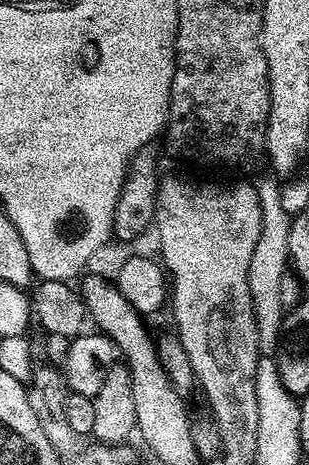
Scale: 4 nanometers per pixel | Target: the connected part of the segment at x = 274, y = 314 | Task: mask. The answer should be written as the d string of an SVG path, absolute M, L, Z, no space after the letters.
M263 195L260 199L261 205L261 229L259 242L251 257L250 268L248 269L248 288L251 289L253 312L256 315L257 335L260 338L260 349L264 356L271 357L277 352L277 345L280 342L281 324L284 323L285 308L281 303L281 281L289 269L289 244L290 221L292 216L288 214L281 203L279 195Z

